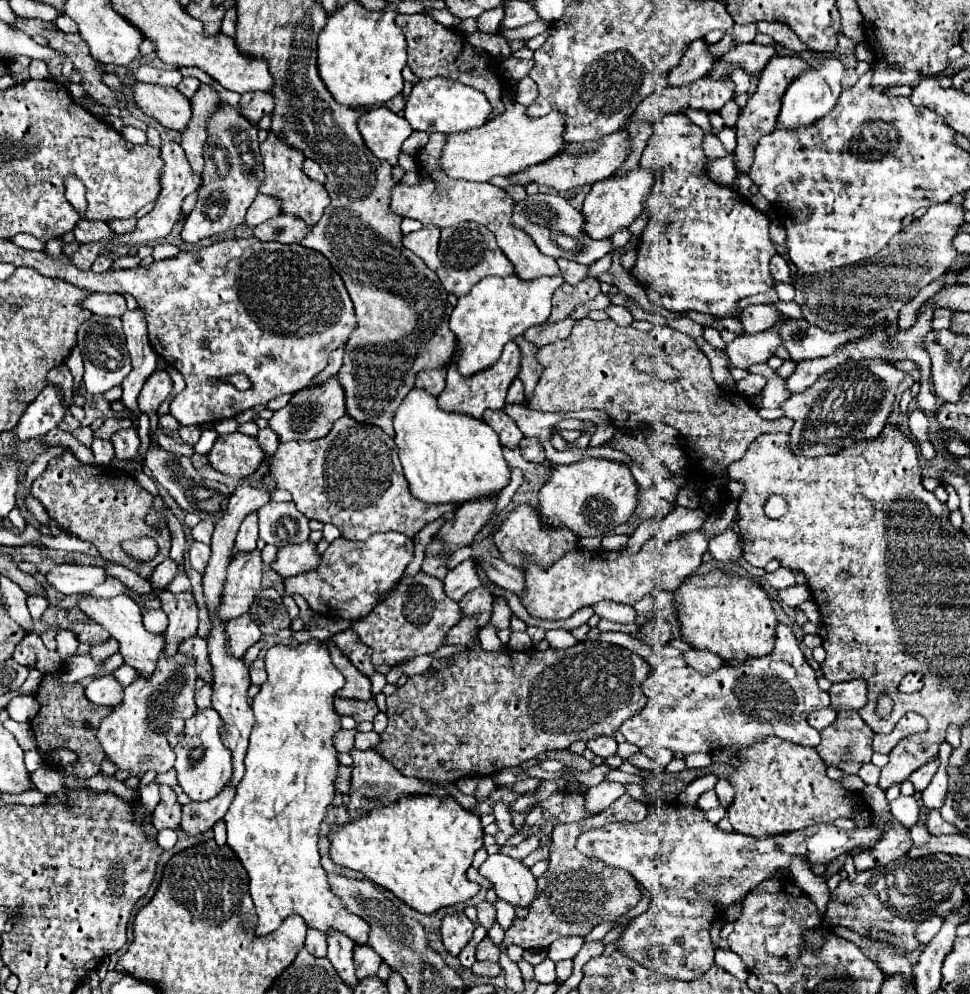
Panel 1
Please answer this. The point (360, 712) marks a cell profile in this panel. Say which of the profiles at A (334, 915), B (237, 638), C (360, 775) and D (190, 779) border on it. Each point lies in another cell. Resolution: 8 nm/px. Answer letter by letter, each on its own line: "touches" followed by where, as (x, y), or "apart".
A: touches (335, 708)
B: apart
C: apart
D: apart

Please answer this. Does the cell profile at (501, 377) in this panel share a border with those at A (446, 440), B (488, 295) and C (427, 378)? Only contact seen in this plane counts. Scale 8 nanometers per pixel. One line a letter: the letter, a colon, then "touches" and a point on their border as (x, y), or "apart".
A: touches (455, 411)
B: touches (483, 368)
C: touches (445, 382)

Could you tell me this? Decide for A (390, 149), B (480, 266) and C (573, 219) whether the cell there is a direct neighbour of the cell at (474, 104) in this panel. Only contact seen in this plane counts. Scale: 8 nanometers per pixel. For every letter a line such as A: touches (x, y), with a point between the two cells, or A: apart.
A: touches (407, 123)
B: apart
C: apart

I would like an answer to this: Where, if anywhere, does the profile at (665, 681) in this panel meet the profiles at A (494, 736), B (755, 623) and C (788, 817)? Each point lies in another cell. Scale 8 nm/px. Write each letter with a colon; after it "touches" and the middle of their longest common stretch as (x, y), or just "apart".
A: touches (645, 701)
B: touches (754, 655)
C: touches (780, 738)

